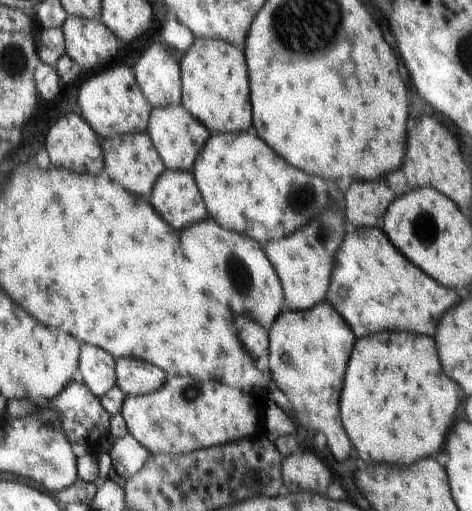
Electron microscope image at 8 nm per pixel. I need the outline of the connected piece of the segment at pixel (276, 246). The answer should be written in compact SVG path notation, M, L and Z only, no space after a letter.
M330 205L318 211L304 227L300 227L292 235L286 235L278 241L268 241L263 246L268 261L272 263L279 277L288 309L308 311L326 300L332 269L334 269L334 255L346 235L345 222L345 214L336 205Z

